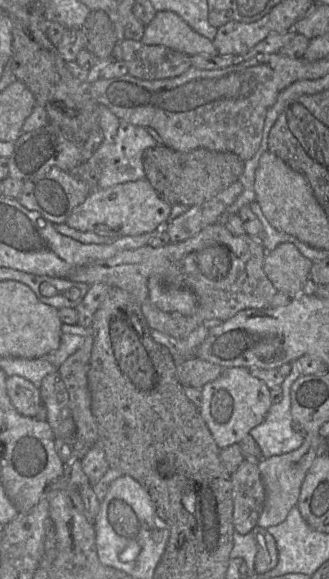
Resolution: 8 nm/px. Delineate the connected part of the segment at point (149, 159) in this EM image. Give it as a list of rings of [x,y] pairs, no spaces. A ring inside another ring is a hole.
[[[165,145],[145,149],[142,154],[142,164],[145,179],[160,198],[171,206],[201,204],[238,181],[244,170],[244,161],[234,153],[203,148],[179,152]]]

